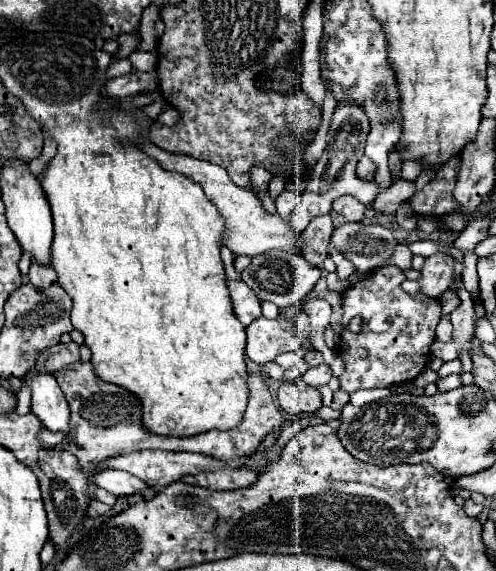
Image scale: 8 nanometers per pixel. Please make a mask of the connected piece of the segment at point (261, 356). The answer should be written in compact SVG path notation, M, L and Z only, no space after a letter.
M279 312L275 320L269 320L265 316L257 318L245 328L247 334L247 346L245 354L255 364L265 364L275 360L275 356L294 350L309 350L305 360L309 366L323 364L323 356L319 350L311 346L311 342L305 340L303 334L293 334L290 330L291 316L285 316Z

